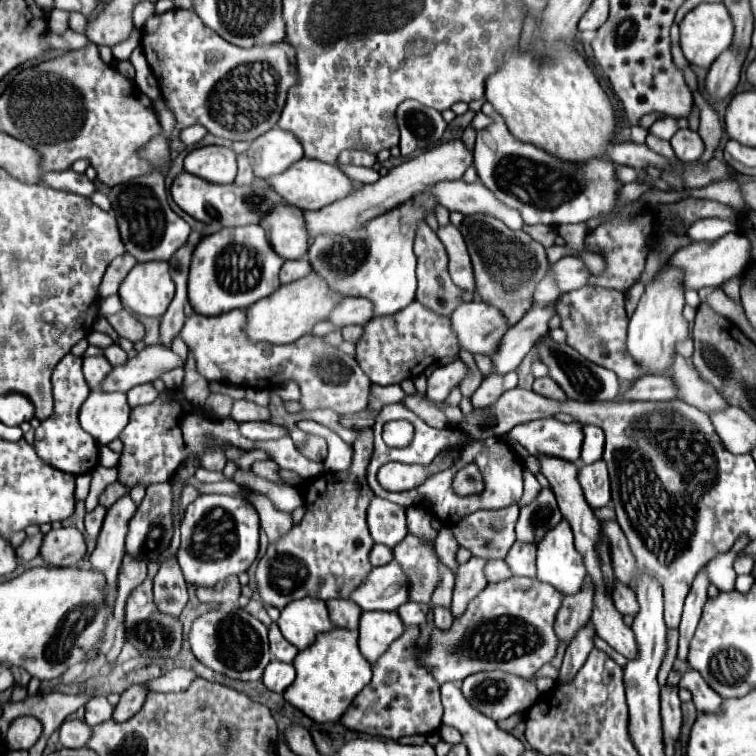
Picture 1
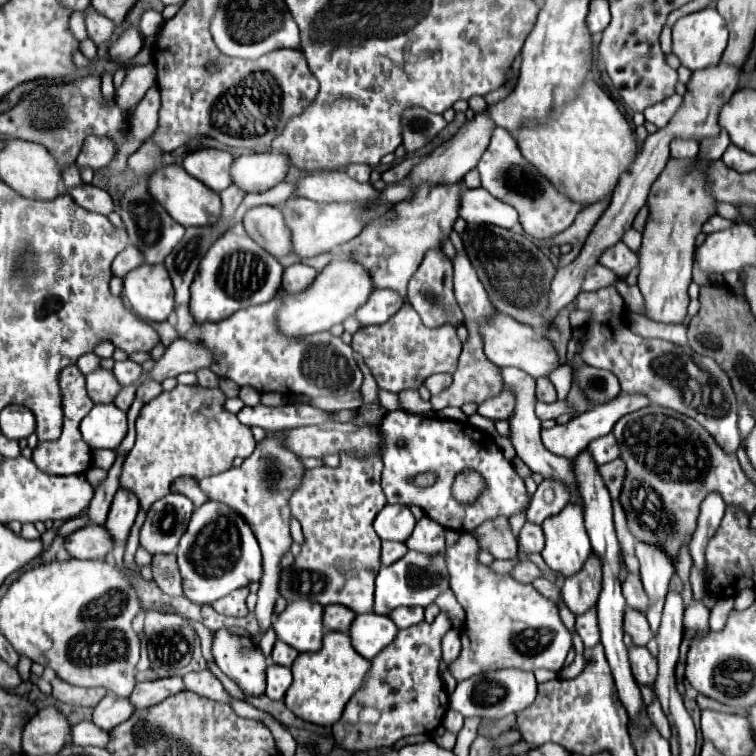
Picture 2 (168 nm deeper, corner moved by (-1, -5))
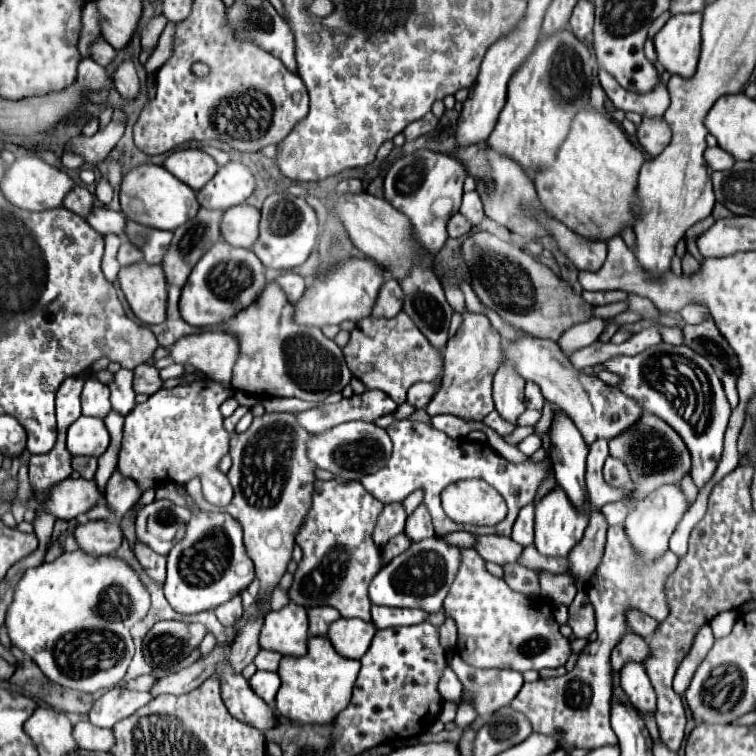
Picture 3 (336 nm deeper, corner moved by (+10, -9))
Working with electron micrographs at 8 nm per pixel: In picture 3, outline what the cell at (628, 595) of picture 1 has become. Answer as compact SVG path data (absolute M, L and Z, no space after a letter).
M627 632L625 638L619 640L619 644L613 648L613 654L611 654L611 666L613 670L621 670L621 666L625 662L643 662L649 654L649 644L645 638L637 636L635 632Z

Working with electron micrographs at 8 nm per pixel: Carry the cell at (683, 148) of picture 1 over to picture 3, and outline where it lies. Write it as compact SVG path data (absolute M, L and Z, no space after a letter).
M657 118L657 122L645 122L643 120L641 126L637 128L637 140L643 146L643 150L651 158L655 158L655 156L659 156L665 150L665 146L671 140L669 126L665 126L663 118Z

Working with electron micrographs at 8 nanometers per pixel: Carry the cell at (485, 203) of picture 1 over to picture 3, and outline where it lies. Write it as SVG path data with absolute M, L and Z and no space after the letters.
M465 192L463 194L463 204L461 204L461 210L459 210L473 226L481 224L483 220L483 204L479 200L479 194L477 192Z

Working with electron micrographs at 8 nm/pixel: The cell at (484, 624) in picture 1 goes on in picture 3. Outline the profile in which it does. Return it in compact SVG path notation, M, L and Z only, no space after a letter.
M461 548L461 564L443 610L457 624L456 651L475 668L511 668L517 672L557 668L571 654L569 640L559 632L551 604L513 592L503 578L485 570L483 558L471 548Z

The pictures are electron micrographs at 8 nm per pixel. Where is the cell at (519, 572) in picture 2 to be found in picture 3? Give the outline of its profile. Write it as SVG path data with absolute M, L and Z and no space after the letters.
M541 570L537 576L543 598L551 600L553 604L565 604L565 606L573 602L577 588L573 586L573 580L567 578L567 574L551 574L547 570Z

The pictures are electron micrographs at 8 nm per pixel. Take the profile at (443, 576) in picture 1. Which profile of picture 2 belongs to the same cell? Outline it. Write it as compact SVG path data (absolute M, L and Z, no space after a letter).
M442 612L432 624L420 622L396 634L396 642L372 660L364 686L350 698L342 718L332 726L338 746L356 752L388 748L400 738L410 734L432 734L440 726L448 710L448 694L438 666L442 660L440 642L448 630L450 620Z

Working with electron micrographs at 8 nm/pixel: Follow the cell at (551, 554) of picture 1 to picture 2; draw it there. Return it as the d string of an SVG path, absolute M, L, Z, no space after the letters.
M570 502L560 514L556 514L556 518L548 518L542 528L546 534L546 546L542 550L544 562L564 576L576 574L592 552L582 508L572 506Z

